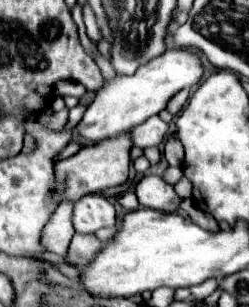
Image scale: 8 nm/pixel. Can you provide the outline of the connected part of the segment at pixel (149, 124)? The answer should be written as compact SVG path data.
M152 115L144 123L132 127L130 139L136 147L152 147L152 145L160 145L166 139L166 133L168 133L168 125L158 115Z

